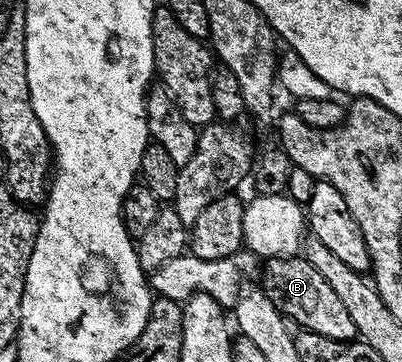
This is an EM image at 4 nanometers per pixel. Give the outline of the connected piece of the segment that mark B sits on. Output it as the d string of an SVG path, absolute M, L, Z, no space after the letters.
M293 256L267 259L266 266L268 271L264 274L262 289L271 302L280 309L285 319L293 323L296 321L297 327L313 330L315 334L339 342L350 342L357 337L354 320L350 320L350 312L346 312L342 300L338 300L334 288L326 284L324 277L314 269L314 264L307 262L303 256Z

